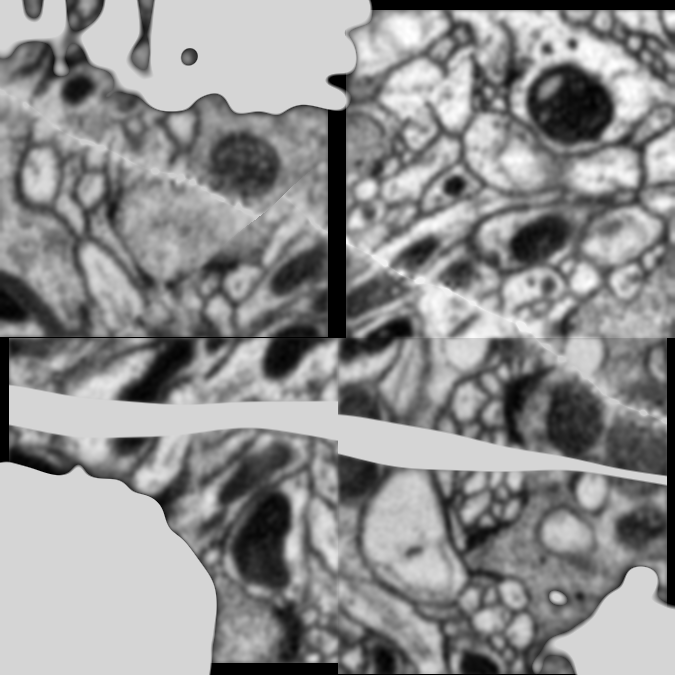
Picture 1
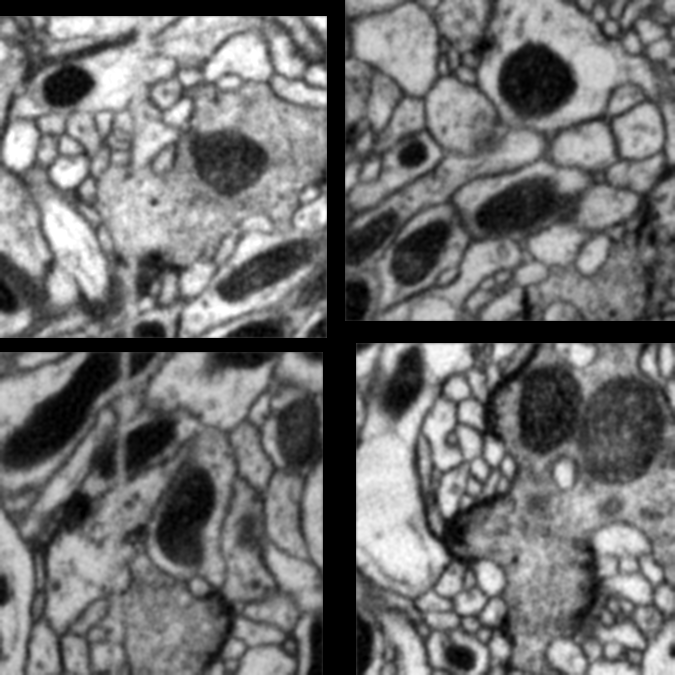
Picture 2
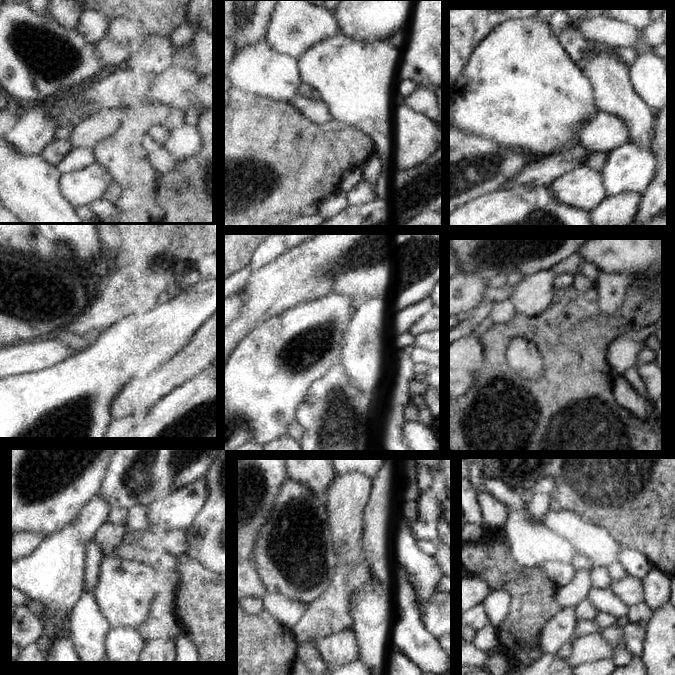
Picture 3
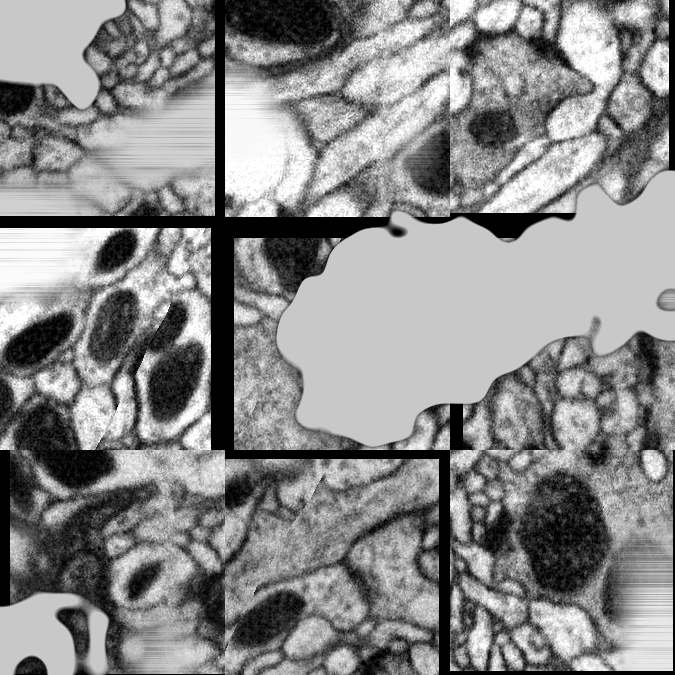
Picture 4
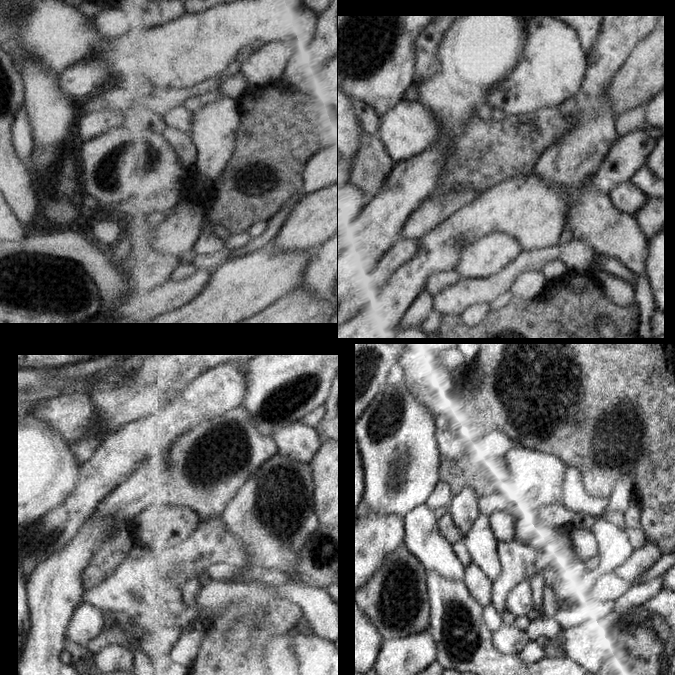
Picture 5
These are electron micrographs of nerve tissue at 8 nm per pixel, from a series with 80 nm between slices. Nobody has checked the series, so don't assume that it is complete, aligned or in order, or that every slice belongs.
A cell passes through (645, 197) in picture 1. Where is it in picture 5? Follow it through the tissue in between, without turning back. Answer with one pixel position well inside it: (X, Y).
(658, 212)

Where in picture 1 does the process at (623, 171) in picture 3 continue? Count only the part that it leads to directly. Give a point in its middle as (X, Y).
(672, 158)

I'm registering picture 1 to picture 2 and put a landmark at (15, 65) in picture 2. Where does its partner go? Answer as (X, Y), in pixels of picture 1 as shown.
(29, 71)

